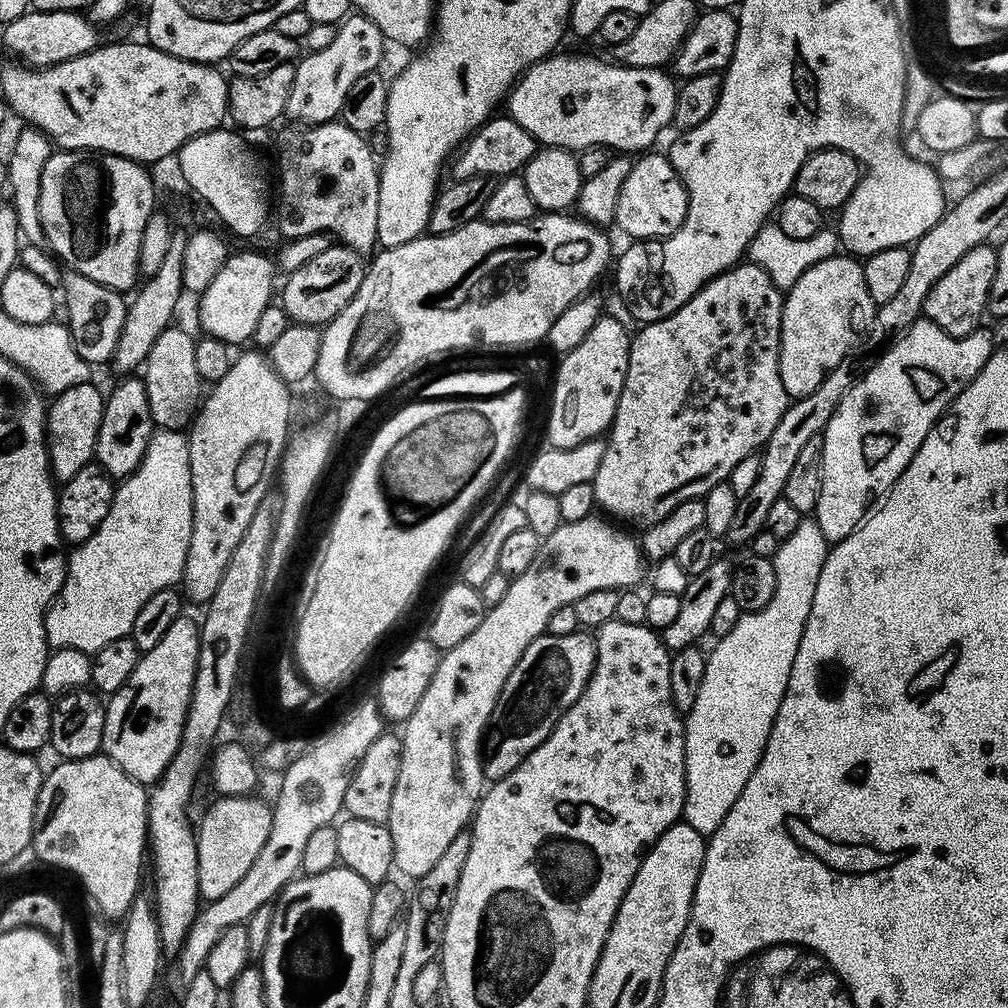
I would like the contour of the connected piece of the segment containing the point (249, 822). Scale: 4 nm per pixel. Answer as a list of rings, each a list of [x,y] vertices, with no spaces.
[[[256,794],[247,796],[220,796],[208,808],[208,813],[198,822],[196,832],[196,865],[198,866],[199,899],[207,902],[222,898],[233,886],[238,886],[241,878],[246,878],[246,870],[254,866],[254,858],[258,858],[258,850],[266,846],[266,838],[272,829],[272,808],[264,805]]]

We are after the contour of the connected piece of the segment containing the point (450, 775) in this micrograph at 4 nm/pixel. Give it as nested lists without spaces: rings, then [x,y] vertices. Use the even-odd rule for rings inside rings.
[[[591,515],[582,522],[562,522],[554,534],[543,537],[534,566],[530,566],[526,574],[512,580],[510,590],[506,590],[506,598],[502,598],[498,606],[485,611],[478,630],[474,630],[470,638],[462,638],[458,646],[447,649],[441,655],[438,670],[434,678],[430,678],[430,686],[426,686],[422,702],[418,702],[418,710],[403,721],[402,770],[398,770],[398,786],[394,786],[387,823],[394,838],[394,868],[397,873],[405,872],[411,878],[426,875],[430,866],[442,858],[442,850],[446,850],[458,833],[469,827],[486,788],[482,741],[488,721],[492,718],[497,698],[502,694],[502,686],[506,686],[506,678],[510,678],[510,670],[518,666],[518,658],[522,658],[526,646],[547,633],[550,614],[554,614],[558,606],[576,604],[578,598],[582,598],[582,594],[590,594],[590,590],[635,589],[640,575],[643,572],[645,575],[646,560],[637,537],[627,536],[623,527],[611,528],[607,519],[596,519],[595,515]]]

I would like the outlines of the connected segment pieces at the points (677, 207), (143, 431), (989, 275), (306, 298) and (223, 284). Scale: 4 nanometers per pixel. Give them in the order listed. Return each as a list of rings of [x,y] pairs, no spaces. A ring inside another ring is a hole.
[[[648,150],[633,163],[626,182],[622,182],[622,194],[618,194],[618,210],[615,227],[620,227],[633,241],[663,240],[674,235],[682,226],[688,213],[688,191],[682,178],[674,170],[667,155],[659,156],[656,150]]]
[[[128,374],[107,393],[102,414],[102,426],[98,426],[95,463],[103,468],[113,481],[127,480],[142,462],[146,446],[150,442],[154,425],[150,414],[150,402],[146,398],[146,386],[143,379],[136,374]]]
[[[991,243],[974,246],[974,250],[966,250],[938,282],[926,294],[923,319],[934,322],[943,332],[951,336],[968,336],[981,327],[983,316],[988,312],[990,288],[994,286],[994,274],[998,270],[996,248]]]
[[[336,242],[326,246],[322,254],[310,258],[306,266],[287,273],[284,289],[279,289],[278,302],[286,310],[289,321],[294,324],[323,326],[329,324],[343,308],[358,294],[366,271],[366,260],[359,252]]]
[[[233,251],[222,266],[222,270],[218,270],[218,274],[214,274],[214,282],[210,282],[210,286],[206,286],[206,290],[199,293],[200,324],[204,327],[203,331],[229,346],[244,343],[247,345],[254,334],[254,326],[258,326],[258,318],[262,318],[262,310],[266,310],[266,306],[273,303],[274,300],[272,268],[274,272],[273,261],[271,264],[260,252]]]

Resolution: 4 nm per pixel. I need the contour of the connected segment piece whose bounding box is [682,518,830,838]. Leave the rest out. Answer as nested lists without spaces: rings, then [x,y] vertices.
[[[801,519],[798,530],[794,530],[794,534],[790,534],[790,538],[780,542],[780,548],[771,559],[774,574],[776,575],[774,598],[770,598],[770,602],[766,606],[762,606],[762,610],[743,613],[734,626],[734,630],[730,630],[730,634],[719,637],[715,641],[716,645],[713,646],[712,652],[710,648],[707,653],[708,661],[706,662],[706,674],[702,678],[702,690],[698,690],[698,699],[696,699],[690,711],[686,713],[686,719],[684,720],[686,790],[688,792],[684,795],[684,814],[682,817],[683,823],[694,826],[694,830],[701,832],[705,838],[711,837],[712,833],[718,830],[718,826],[722,826],[722,818],[726,818],[726,814],[730,814],[730,806],[734,806],[734,802],[738,802],[738,794],[742,794],[742,786],[746,786],[746,782],[750,782],[750,774],[754,774],[754,770],[762,758],[764,747],[770,738],[772,724],[778,714],[778,706],[782,702],[782,698],[786,694],[786,686],[790,682],[790,670],[794,666],[794,654],[798,654],[798,642],[802,642],[802,630],[806,626],[806,618],[810,618],[810,606],[814,606],[814,589],[818,587],[818,578],[822,575],[822,566],[826,566],[829,547],[830,542],[822,534],[819,526],[816,525],[815,519]]]

